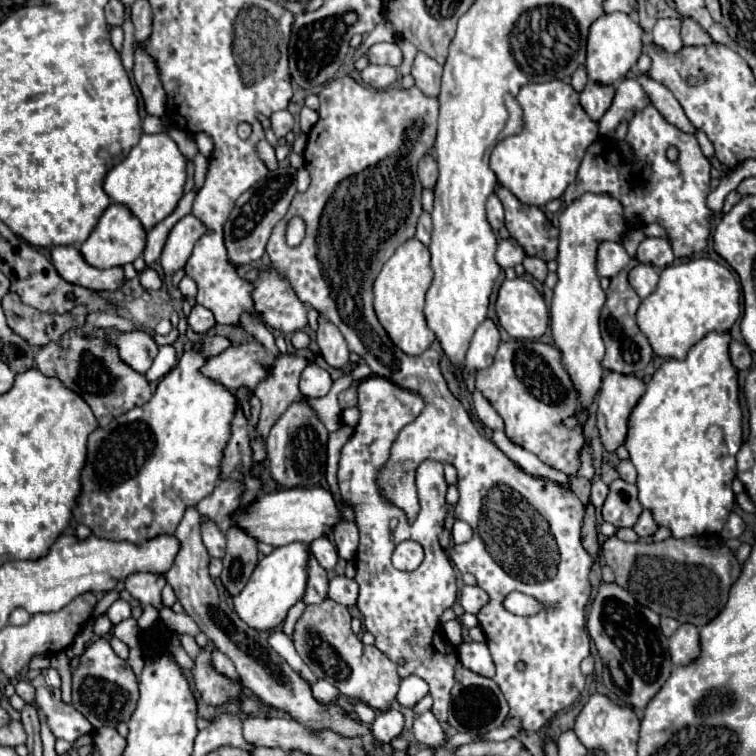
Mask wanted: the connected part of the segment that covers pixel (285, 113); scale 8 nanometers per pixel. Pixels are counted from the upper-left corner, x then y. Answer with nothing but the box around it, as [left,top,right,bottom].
[271,110,295,138]

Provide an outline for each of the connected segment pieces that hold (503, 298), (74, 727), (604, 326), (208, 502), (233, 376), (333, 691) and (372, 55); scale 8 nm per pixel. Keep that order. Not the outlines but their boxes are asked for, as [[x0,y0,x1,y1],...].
[[495,278,549,340],[37,686,93,744],[601,266,653,374],[197,480,243,532],[201,340,275,390],[309,680,341,704],[365,44,403,66]]

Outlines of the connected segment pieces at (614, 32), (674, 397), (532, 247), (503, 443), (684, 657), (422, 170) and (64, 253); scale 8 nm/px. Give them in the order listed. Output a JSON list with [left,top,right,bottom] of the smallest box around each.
[[587,12,643,84],[625,332,743,538],[497,186,559,262],[491,430,569,486],[669,624,699,666],[417,154,439,188],[51,246,125,292]]

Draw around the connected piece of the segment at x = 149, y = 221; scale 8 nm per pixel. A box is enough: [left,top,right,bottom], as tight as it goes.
[105,132,185,230]

